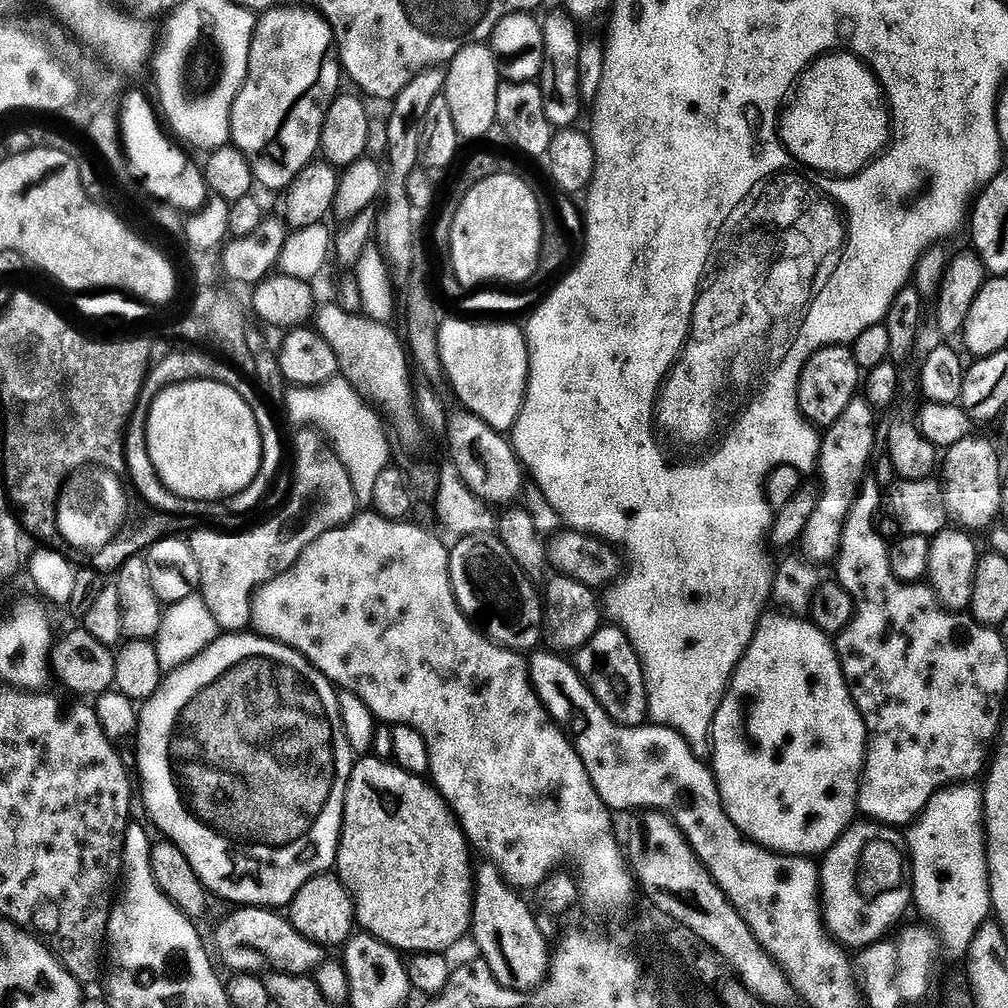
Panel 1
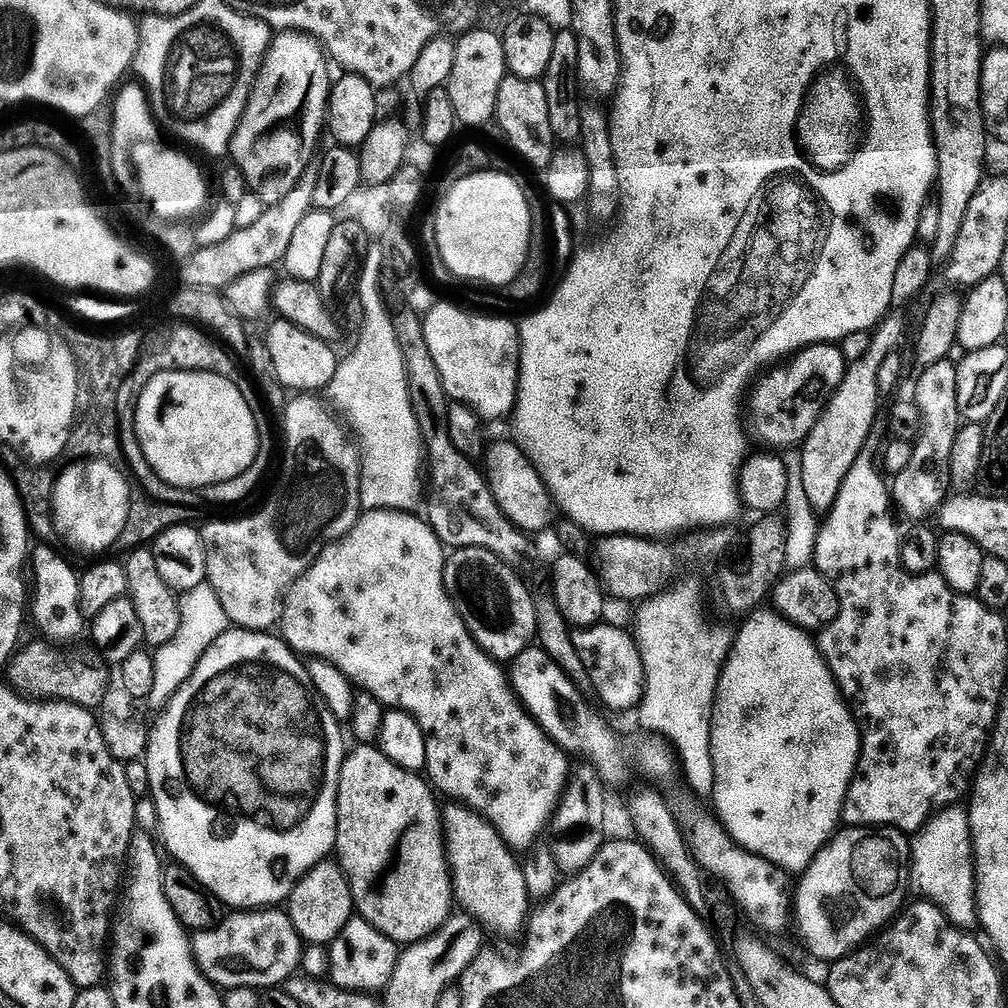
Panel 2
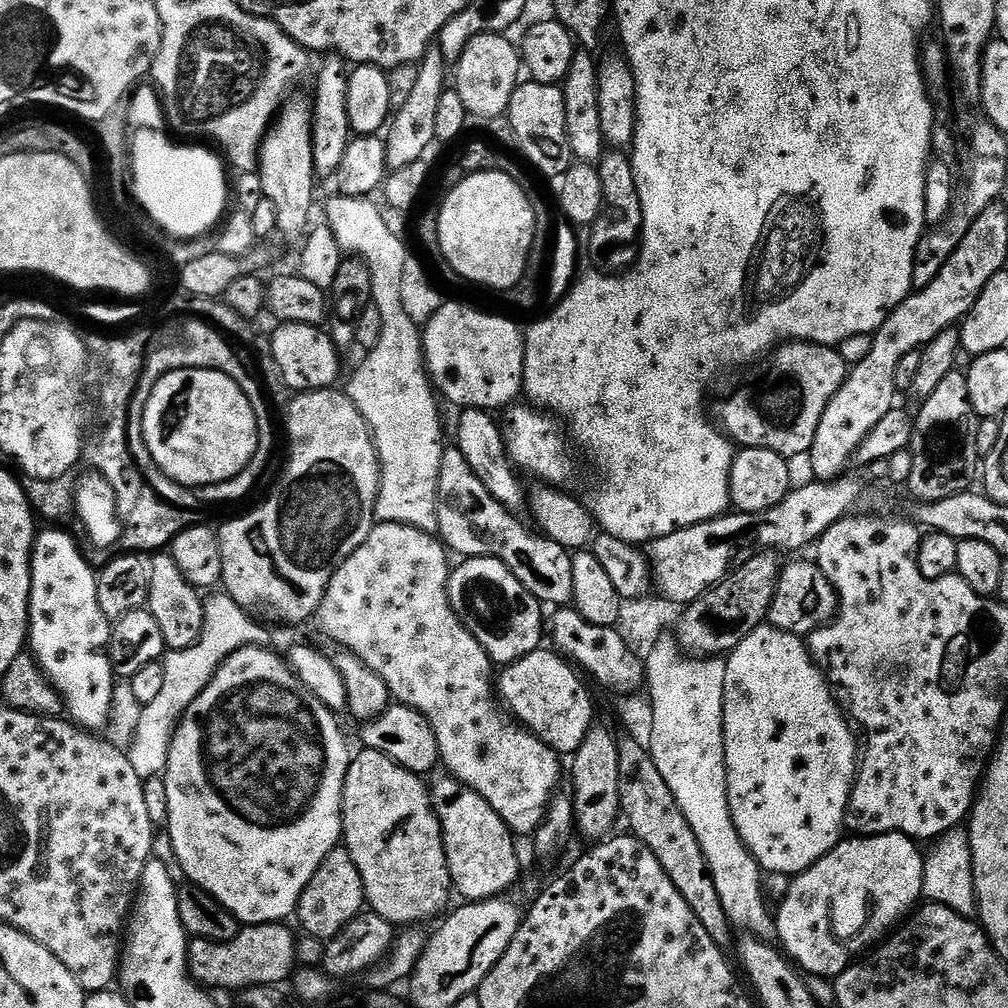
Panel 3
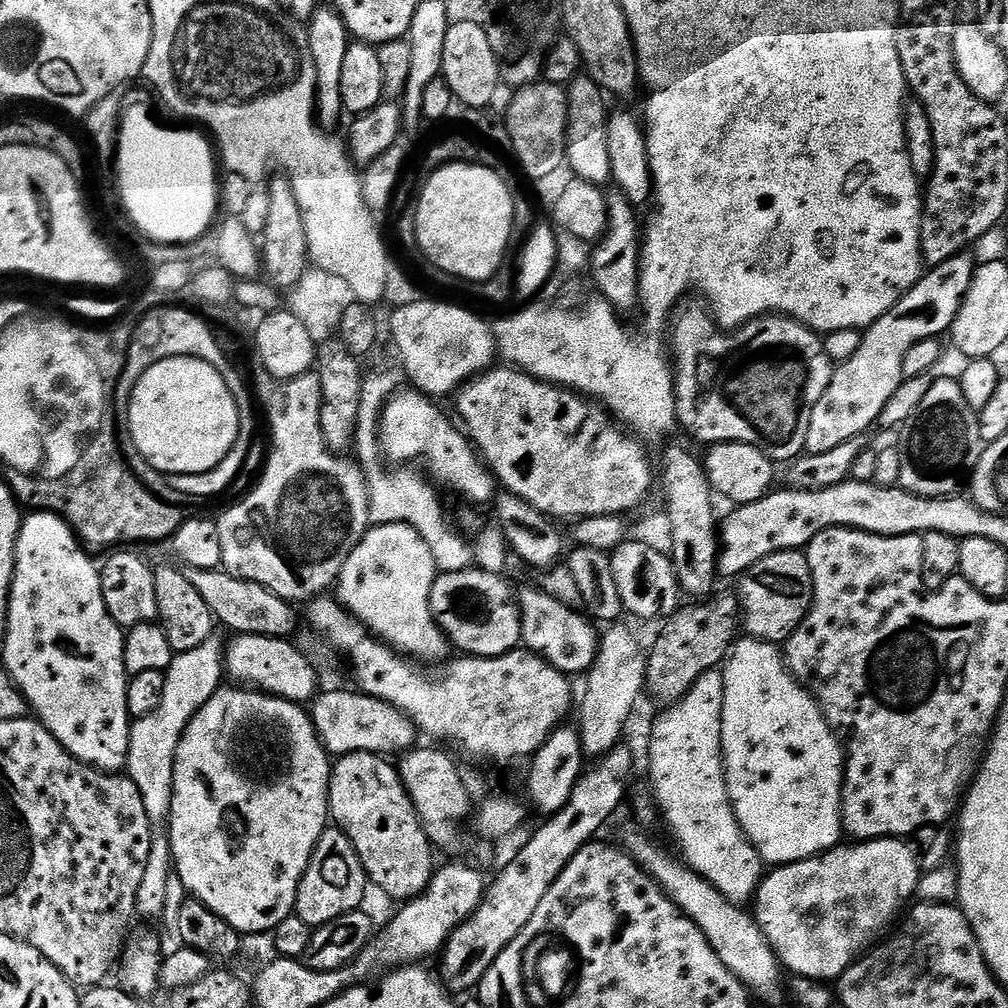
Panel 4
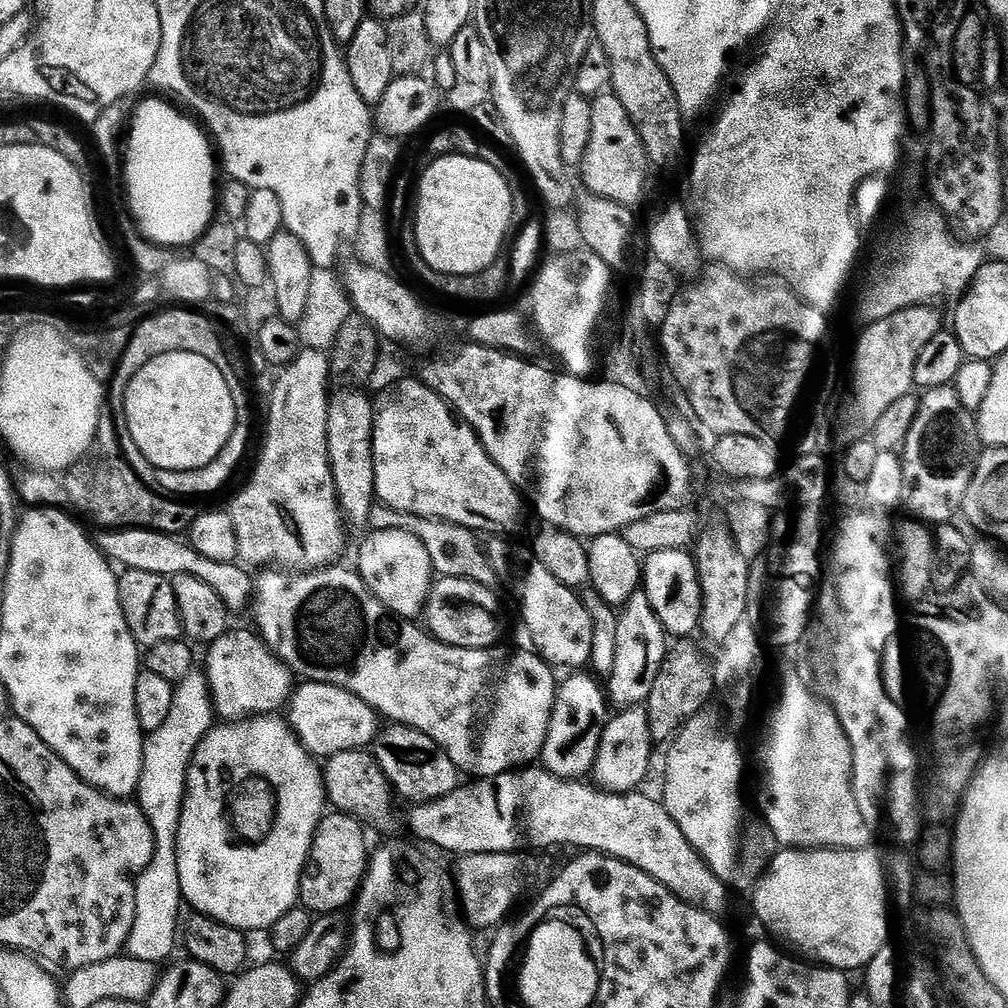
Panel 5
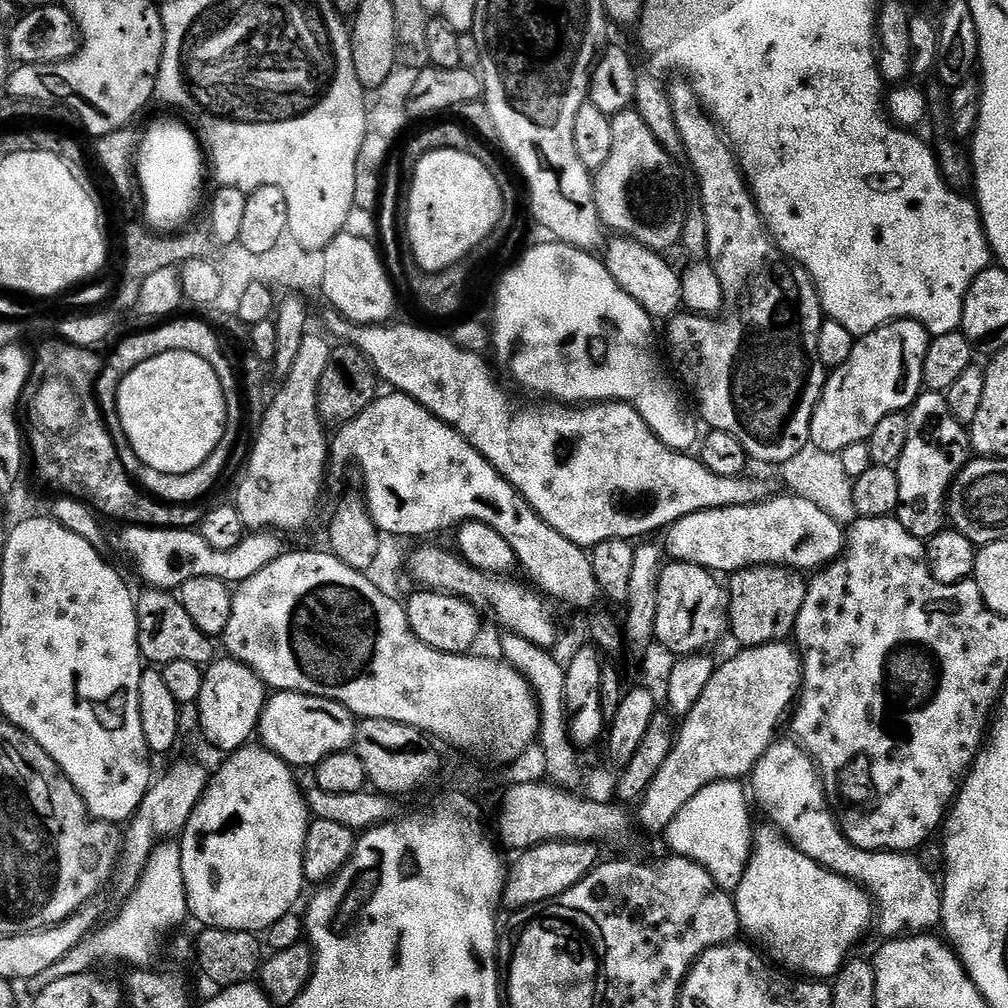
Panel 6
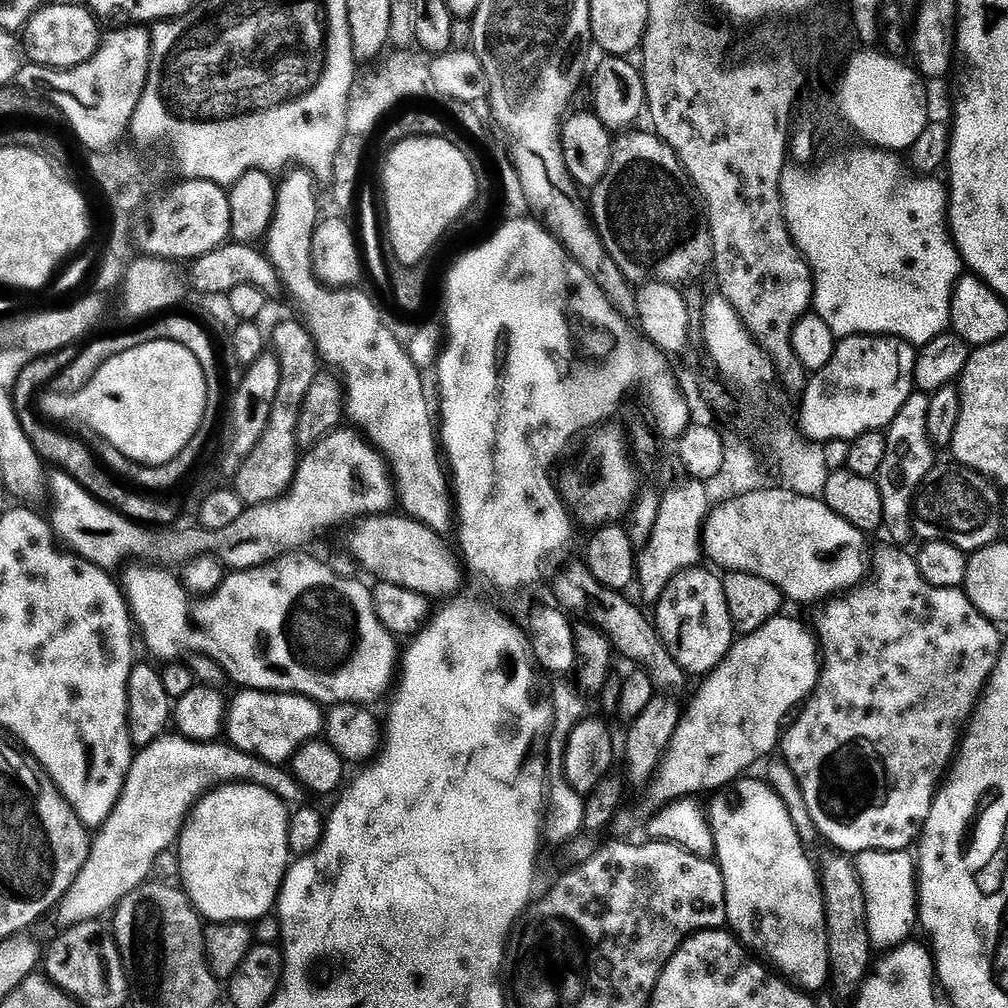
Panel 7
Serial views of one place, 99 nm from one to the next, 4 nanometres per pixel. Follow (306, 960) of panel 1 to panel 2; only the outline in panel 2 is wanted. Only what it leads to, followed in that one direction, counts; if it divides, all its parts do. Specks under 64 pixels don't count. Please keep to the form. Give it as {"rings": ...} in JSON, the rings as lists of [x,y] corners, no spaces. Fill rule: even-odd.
{"rings":[[[267,908],[263,910],[238,910],[231,913],[220,926],[214,926],[205,932],[198,932],[192,938],[192,951],[199,965],[200,971],[212,984],[218,988],[227,990],[229,988],[255,988],[264,990],[267,988],[276,988],[283,985],[285,981],[299,971],[299,964],[302,960],[302,947],[304,941],[297,934],[285,911],[276,908]],[[280,911],[280,912],[278,912]],[[241,960],[244,966],[238,966],[237,962]]]}

